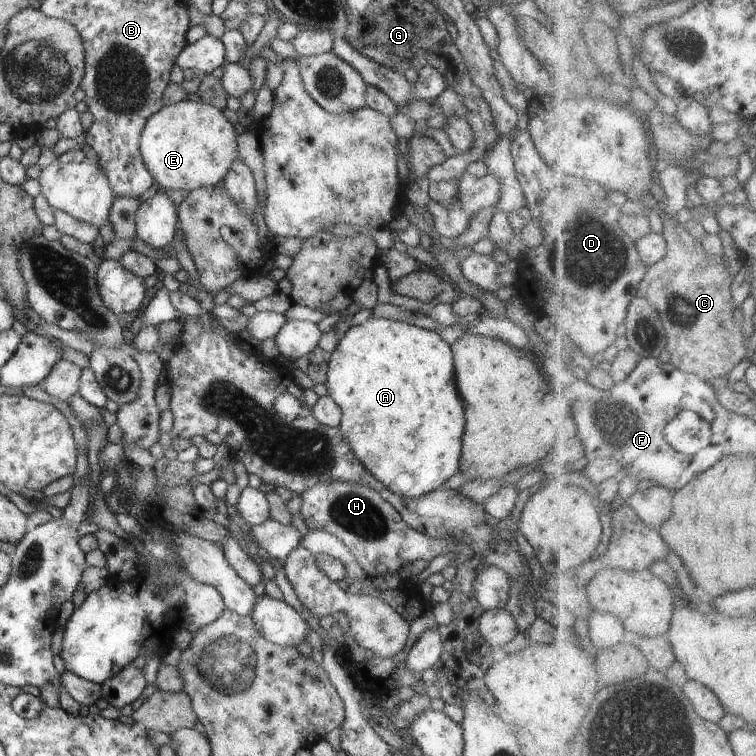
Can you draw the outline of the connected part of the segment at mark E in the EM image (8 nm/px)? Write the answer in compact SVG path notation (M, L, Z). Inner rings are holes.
M186 98L163 106L147 120L139 149L156 182L155 188L191 191L214 187L226 178L231 166L239 160L238 135L222 110L213 104Z

